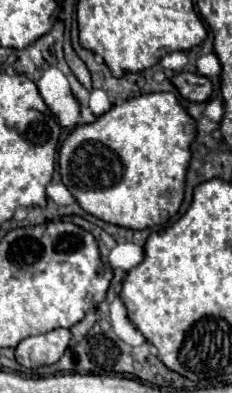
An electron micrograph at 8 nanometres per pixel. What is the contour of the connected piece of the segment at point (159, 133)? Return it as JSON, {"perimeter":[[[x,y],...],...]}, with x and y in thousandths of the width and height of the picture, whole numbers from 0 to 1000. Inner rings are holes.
{"perimeter":[[[638,237],[552,252],[517,267],[483,267],[474,282],[431,293],[405,313],[328,323],[259,374],[259,445],[267,466],[310,486],[336,522],[483,573],[543,583],[629,583],[716,567],[767,542],[793,501],[793,455],[819,410],[819,364],[845,344],[845,313],[767,262],[741,237]]]}

